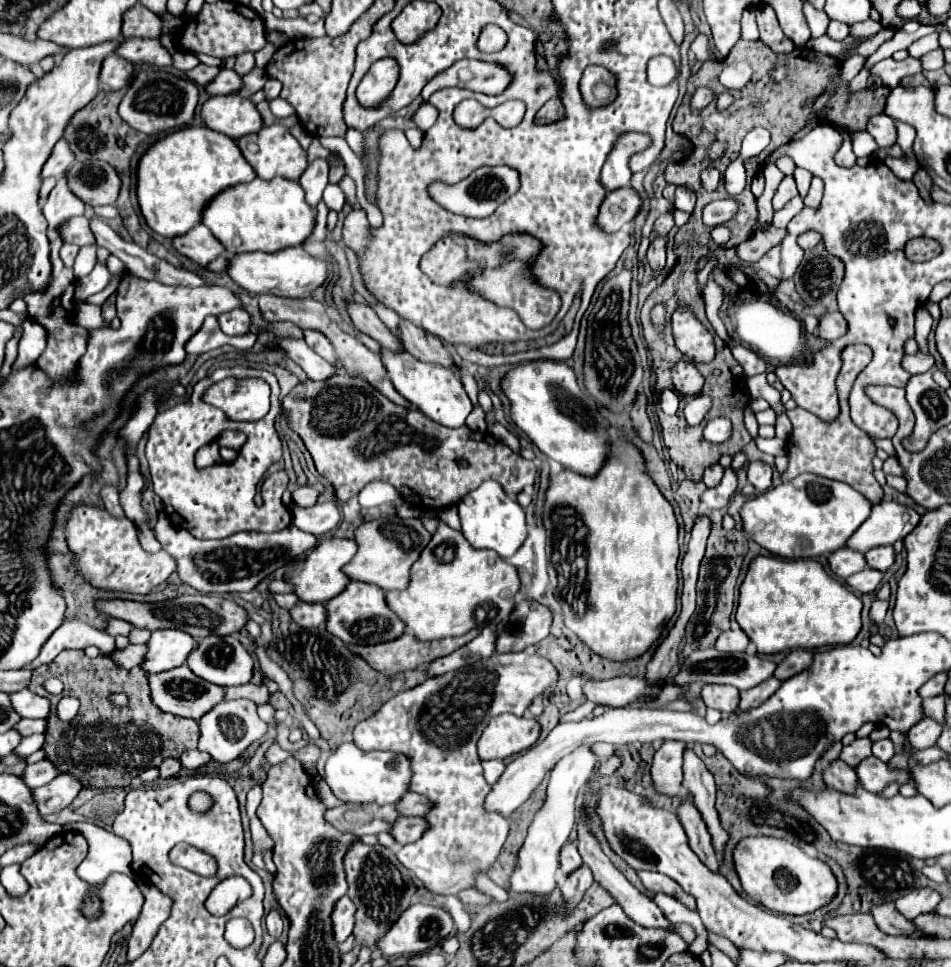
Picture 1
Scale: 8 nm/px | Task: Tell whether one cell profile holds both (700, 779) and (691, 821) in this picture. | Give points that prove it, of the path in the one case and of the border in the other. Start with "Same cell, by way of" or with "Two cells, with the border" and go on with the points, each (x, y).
Two cells, with the border (684, 793), (691, 795), (693, 804), (698, 808), (706, 827), (709, 829), (711, 842), (719, 856)

